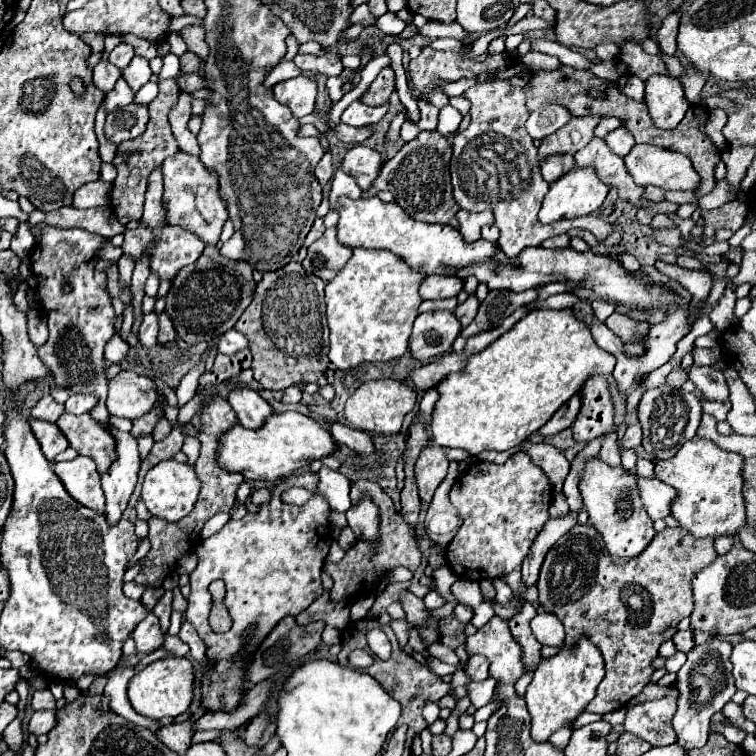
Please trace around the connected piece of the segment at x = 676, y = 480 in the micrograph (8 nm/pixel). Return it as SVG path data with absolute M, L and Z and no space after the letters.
M698 436L686 442L674 458L656 462L656 478L670 484L678 492L670 504L670 514L680 522L680 528L688 530L694 538L736 536L744 528L746 510L740 476L742 464L744 458L740 454L720 450L710 440Z

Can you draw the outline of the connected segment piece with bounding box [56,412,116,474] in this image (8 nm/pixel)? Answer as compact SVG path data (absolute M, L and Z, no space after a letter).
M64 412L56 424L68 438L70 446L80 452L80 456L90 456L96 462L100 474L108 470L112 458L116 458L112 436L100 424L92 422L88 413L76 416Z

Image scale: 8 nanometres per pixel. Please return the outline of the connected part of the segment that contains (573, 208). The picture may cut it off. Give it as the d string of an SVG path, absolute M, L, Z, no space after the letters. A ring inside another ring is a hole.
M574 166L572 172L550 184L538 218L542 224L550 224L560 218L588 216L602 206L606 194L608 188L600 182L592 168Z

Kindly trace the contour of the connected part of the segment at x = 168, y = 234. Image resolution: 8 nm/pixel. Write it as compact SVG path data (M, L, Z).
M138 226L136 230L128 230L124 234L124 244L122 244L122 250L124 254L132 256L134 260L138 260L138 256L142 254L142 250L150 248L150 256L152 256L152 262L150 262L150 268L152 272L156 272L162 280L172 280L178 270L182 270L184 266L196 262L204 250L204 242L194 236L192 232L180 228L180 226L164 226L164 230L148 230L144 226Z

